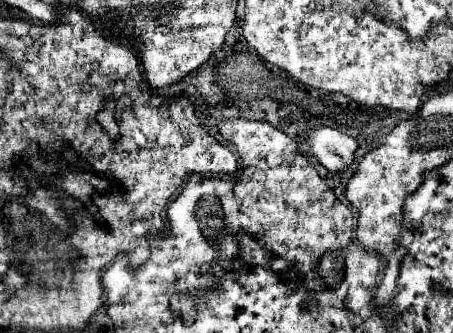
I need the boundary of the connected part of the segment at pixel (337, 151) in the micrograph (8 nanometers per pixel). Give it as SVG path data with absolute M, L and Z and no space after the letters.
M321 126L317 130L309 130L301 138L309 144L311 154L331 174L347 170L353 164L355 150L359 146L355 138L351 138L351 136L347 136L347 134L339 132L339 130L327 128L327 126Z

